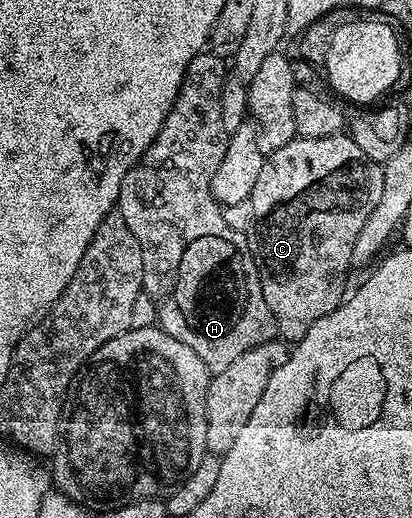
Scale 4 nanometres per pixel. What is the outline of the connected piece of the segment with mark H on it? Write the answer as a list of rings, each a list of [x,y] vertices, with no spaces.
[[[203,53],[192,57],[192,61],[182,77],[178,96],[174,98],[174,107],[168,113],[168,117],[164,121],[160,133],[152,141],[152,145],[124,177],[116,204],[117,214],[124,217],[124,225],[128,225],[128,229],[132,229],[132,237],[136,237],[136,241],[140,241],[140,249],[144,257],[142,286],[144,294],[152,297],[154,302],[157,326],[167,331],[172,337],[176,337],[176,341],[184,341],[184,345],[188,345],[188,349],[192,349],[192,353],[196,353],[196,357],[200,357],[200,361],[204,363],[211,376],[218,375],[224,369],[228,369],[228,365],[232,365],[232,361],[236,361],[236,357],[240,357],[240,353],[248,353],[248,349],[252,349],[256,345],[275,342],[278,335],[278,326],[272,317],[272,309],[268,309],[268,301],[264,301],[264,293],[258,280],[258,266],[254,263],[254,255],[250,252],[245,234],[228,226],[228,221],[224,221],[222,207],[215,201],[213,193],[210,192],[210,182],[216,169],[220,167],[220,161],[224,161],[228,142],[228,134],[220,117],[221,89],[228,78],[226,67],[227,64],[219,55]]]

